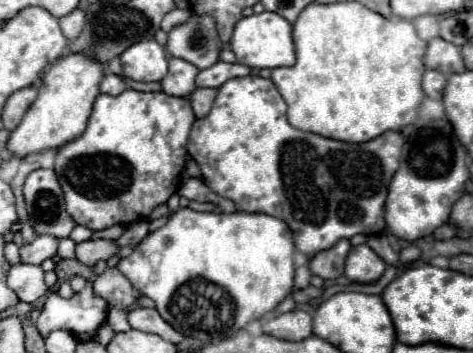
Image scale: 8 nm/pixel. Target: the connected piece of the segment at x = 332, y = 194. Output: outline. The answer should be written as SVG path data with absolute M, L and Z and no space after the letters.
M238 77L226 81L218 89L212 111L204 119L196 119L188 137L188 153L202 169L202 181L218 195L234 201L238 211L266 213L288 223L294 245L306 259L318 251L334 247L340 239L350 239L358 233L376 235L386 231L384 199L388 183L398 169L404 137L398 131L388 131L366 143L342 143L292 127L286 119L286 103L270 79Z

